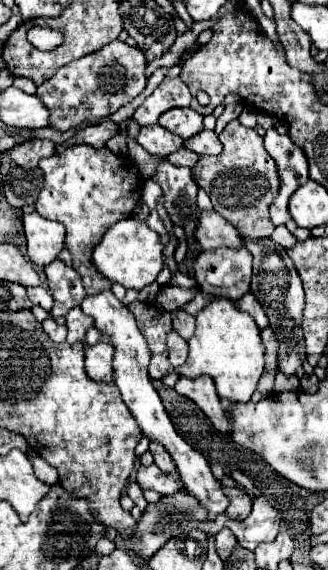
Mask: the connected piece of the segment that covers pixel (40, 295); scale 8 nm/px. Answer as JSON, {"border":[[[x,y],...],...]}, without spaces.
{"border":[[[36,286],[36,288],[28,288],[28,298],[32,300],[32,304],[36,306],[42,306],[44,310],[50,312],[50,306],[52,306],[52,298],[50,298],[50,292],[42,286]]]}

